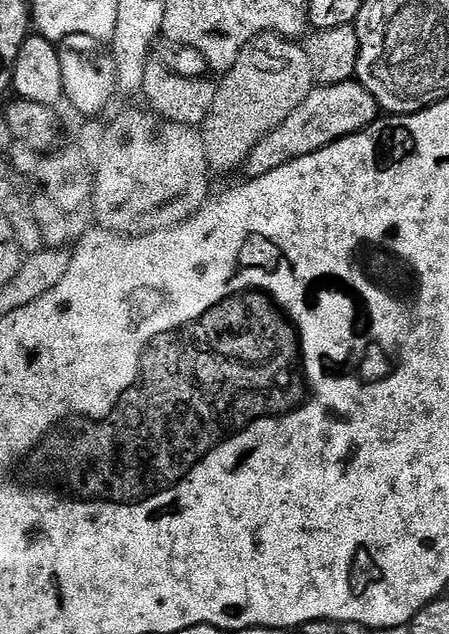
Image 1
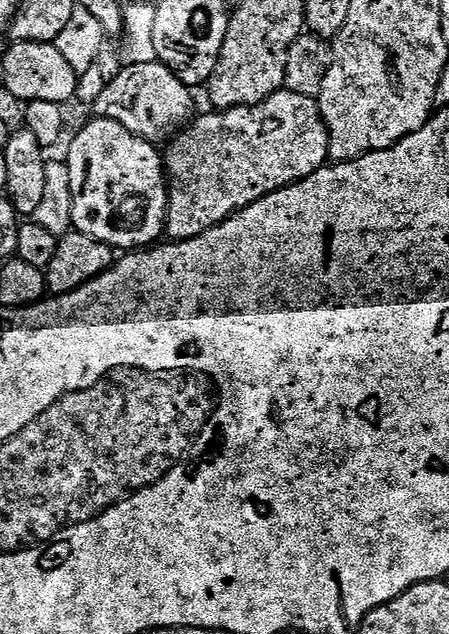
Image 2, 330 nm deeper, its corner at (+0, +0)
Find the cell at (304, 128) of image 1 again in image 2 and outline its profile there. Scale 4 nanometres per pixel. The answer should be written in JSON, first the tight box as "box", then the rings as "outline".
{"box":[162,90,329,241],"outline":[[[281,90],[250,106],[208,110],[205,116],[197,115],[187,127],[167,141],[162,155],[168,186],[164,232],[169,241],[201,236],[235,212],[241,212],[271,192],[305,180],[307,176],[314,175],[317,168],[325,167],[329,159],[328,130],[320,117],[317,101],[310,97],[303,92]]]}

